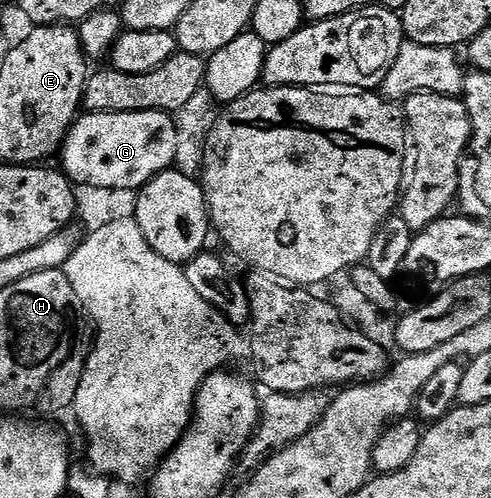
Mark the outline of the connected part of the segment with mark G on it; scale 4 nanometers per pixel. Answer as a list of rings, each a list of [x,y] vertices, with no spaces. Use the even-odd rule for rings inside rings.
[[[86,112],[79,115],[60,149],[61,171],[75,185],[108,187],[109,190],[137,190],[167,171],[177,158],[175,117],[168,112]]]

